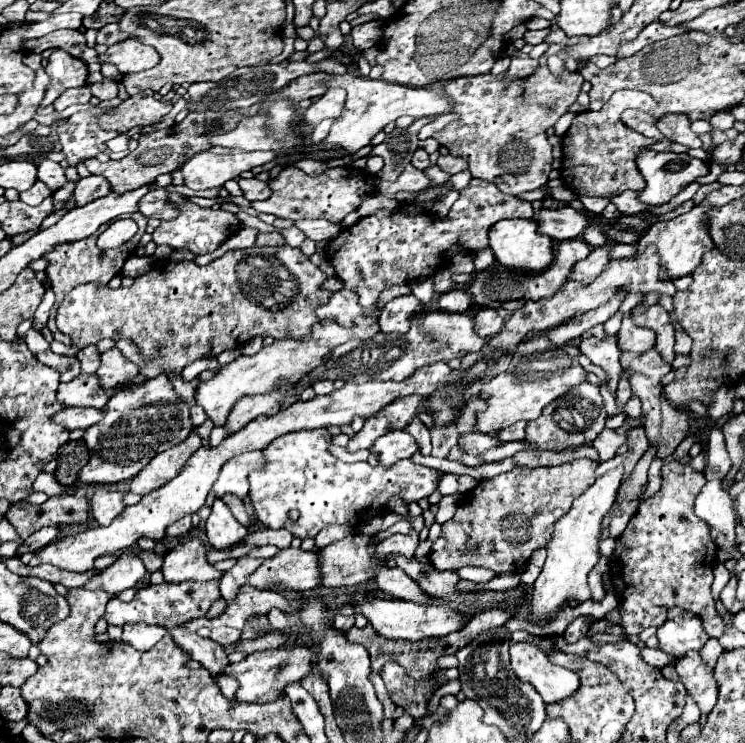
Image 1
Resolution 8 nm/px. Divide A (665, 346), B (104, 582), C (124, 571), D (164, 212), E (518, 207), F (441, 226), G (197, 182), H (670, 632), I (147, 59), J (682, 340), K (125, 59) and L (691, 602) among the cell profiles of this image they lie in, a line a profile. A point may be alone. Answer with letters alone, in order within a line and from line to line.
A
B C
D
E F
G
H
I K
J
L

